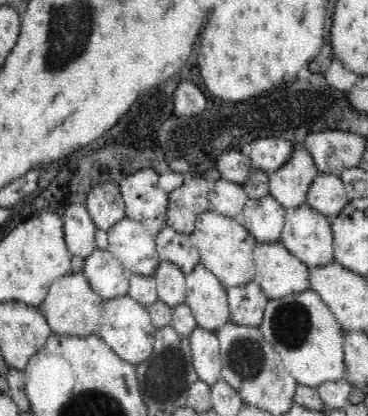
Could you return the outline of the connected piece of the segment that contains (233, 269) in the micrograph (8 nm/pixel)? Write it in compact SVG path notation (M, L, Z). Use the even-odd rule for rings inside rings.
M213 209L197 216L195 229L189 234L191 243L197 248L201 263L219 278L224 288L244 286L255 277L254 247L257 244L240 218L229 217Z

